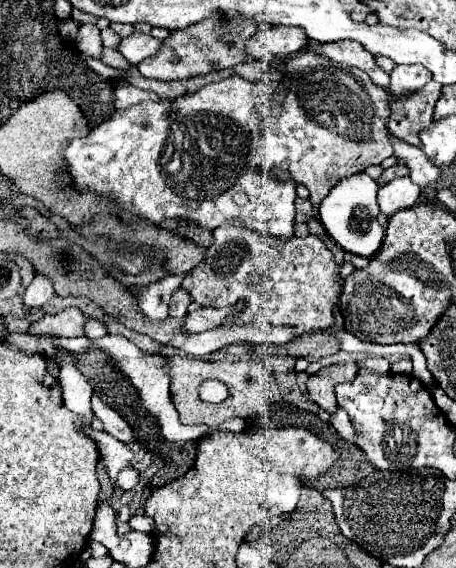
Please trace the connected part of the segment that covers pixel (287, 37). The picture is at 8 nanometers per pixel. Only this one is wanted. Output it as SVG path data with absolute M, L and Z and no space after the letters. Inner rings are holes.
M265 27L259 29L245 45L245 53L251 59L289 57L307 45L307 35L299 27Z

